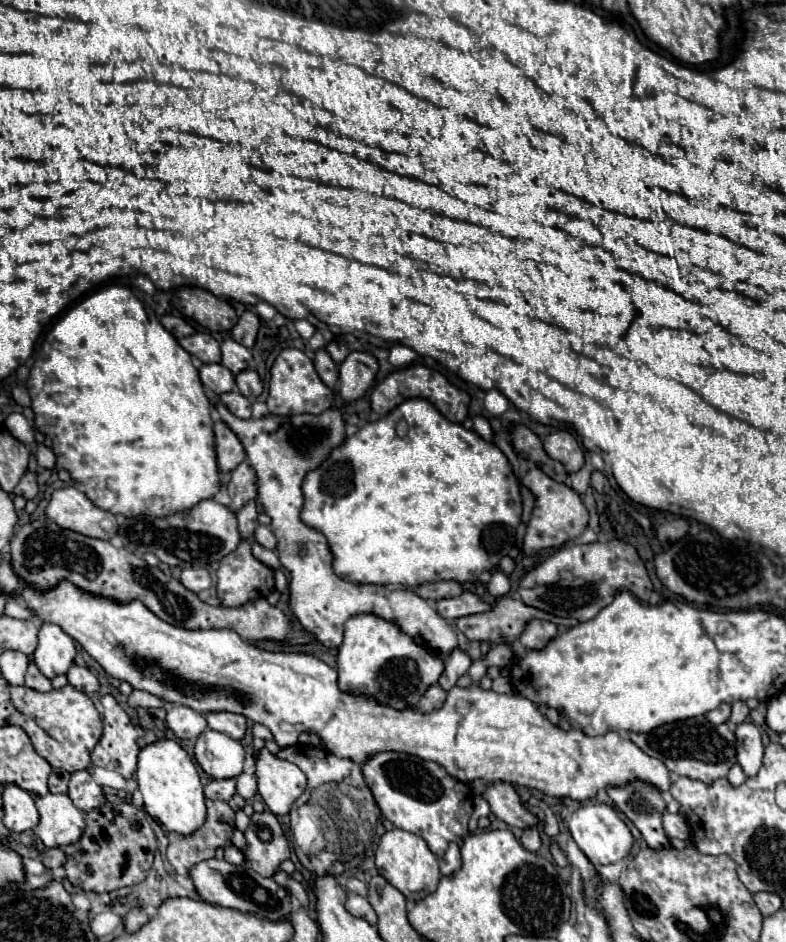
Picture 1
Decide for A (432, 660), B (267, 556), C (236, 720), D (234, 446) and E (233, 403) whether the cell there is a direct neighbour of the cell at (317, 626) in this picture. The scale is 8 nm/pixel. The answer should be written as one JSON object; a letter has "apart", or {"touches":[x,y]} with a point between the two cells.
{"A":{"touches":[396,624]},"B":{"touches":[279,558]},"C":"apart","D":{"touches":[233,432]},"E":{"touches":[234,413]}}

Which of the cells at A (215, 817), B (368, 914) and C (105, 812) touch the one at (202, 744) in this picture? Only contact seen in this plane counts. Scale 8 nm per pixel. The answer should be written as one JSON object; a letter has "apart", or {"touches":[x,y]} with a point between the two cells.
{"A":"apart","B":"apart","C":"apart"}

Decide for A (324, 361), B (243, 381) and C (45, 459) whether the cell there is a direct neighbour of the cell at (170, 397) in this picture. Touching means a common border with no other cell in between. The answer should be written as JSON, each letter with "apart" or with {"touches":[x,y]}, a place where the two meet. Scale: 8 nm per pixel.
{"A":"apart","B":"apart","C":{"touches":[54,457]}}

